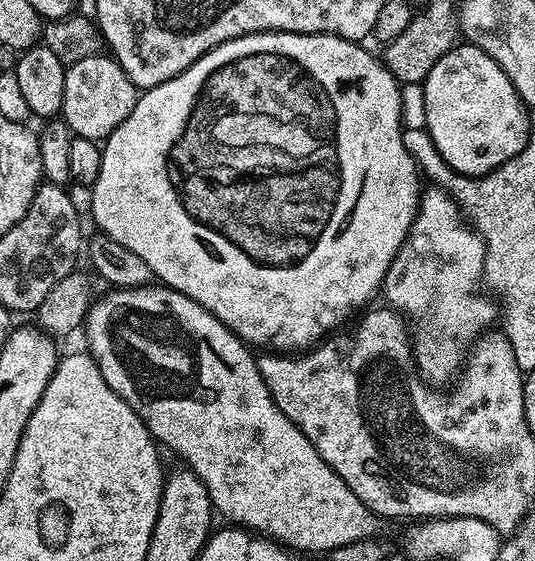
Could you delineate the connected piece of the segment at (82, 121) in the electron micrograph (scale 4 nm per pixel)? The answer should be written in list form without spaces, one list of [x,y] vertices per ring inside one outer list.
[[[97,53],[86,57],[86,61],[71,64],[65,70],[66,89],[62,101],[62,117],[66,125],[78,139],[107,139],[134,109],[138,98],[138,89],[126,77],[126,73],[116,64],[108,53]]]

